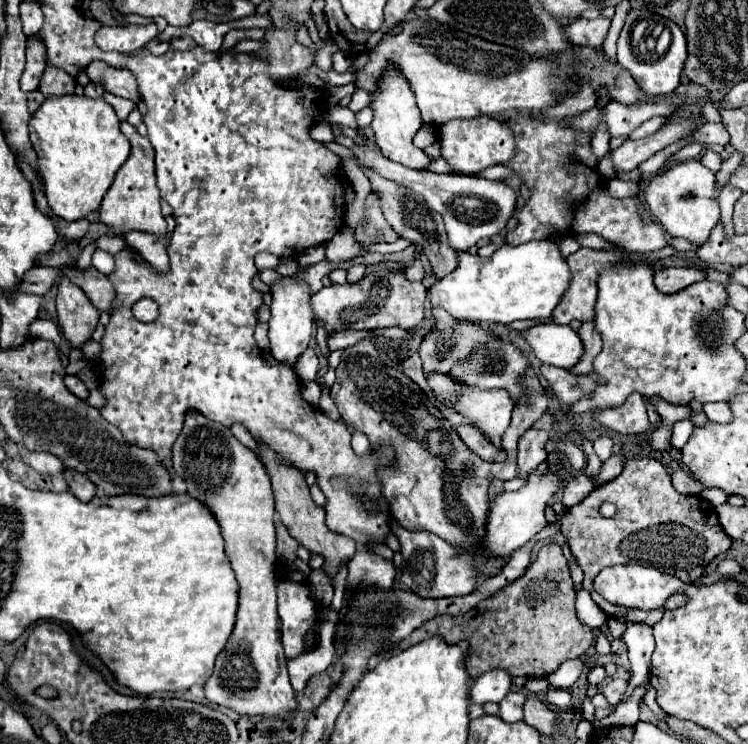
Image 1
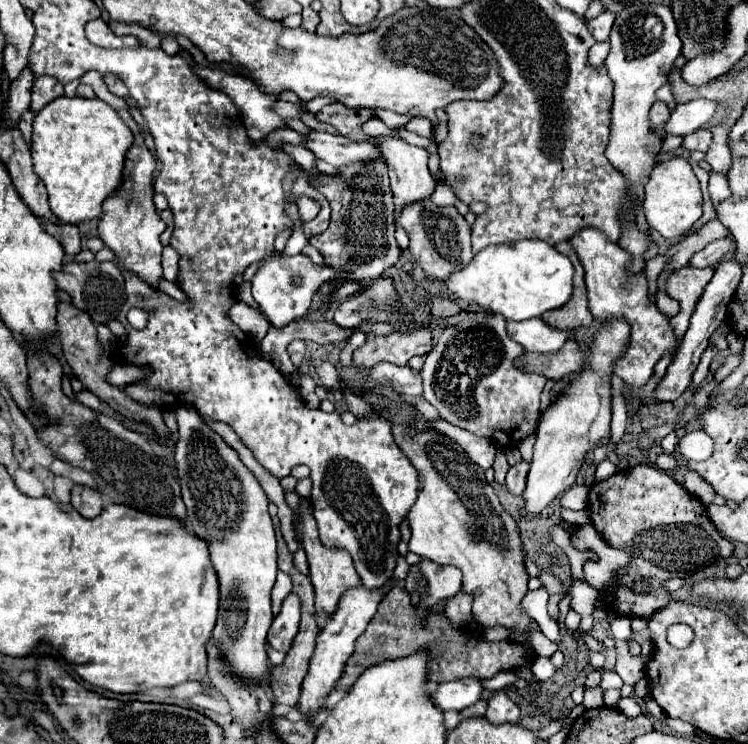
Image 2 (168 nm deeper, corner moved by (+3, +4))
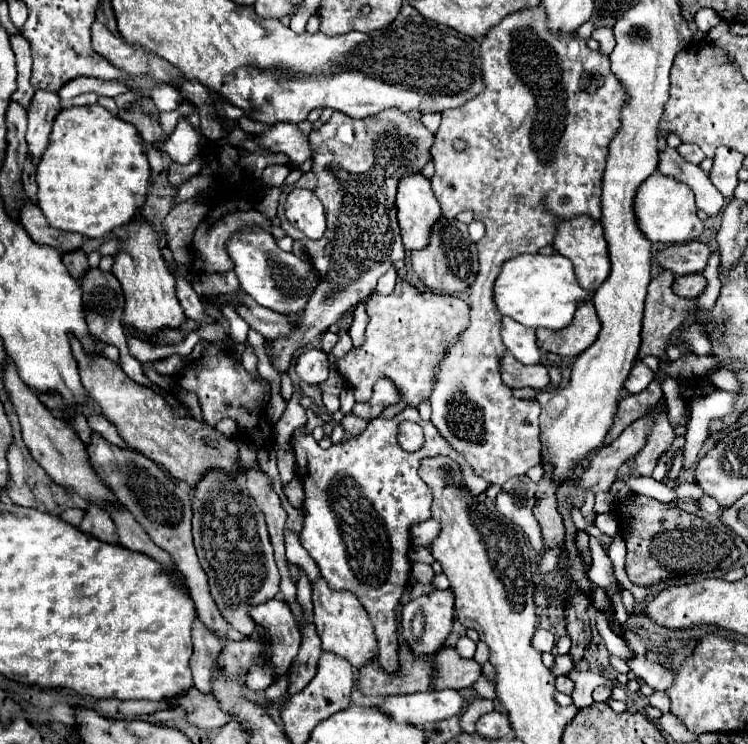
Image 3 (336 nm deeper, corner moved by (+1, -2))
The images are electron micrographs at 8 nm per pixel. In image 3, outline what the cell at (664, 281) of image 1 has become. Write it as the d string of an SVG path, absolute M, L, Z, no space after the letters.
M681 275L673 283L673 291L679 297L687 297L687 299L699 297L705 291L705 287L707 287L707 279L703 275Z

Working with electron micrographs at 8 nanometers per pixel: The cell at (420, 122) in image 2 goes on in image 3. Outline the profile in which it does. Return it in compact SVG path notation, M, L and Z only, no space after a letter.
M397 109L365 119L351 119L335 111L327 123L309 133L309 139L315 149L313 169L303 173L291 189L305 187L325 205L325 235L305 243L321 281L299 319L299 333L273 341L273 365L279 371L287 371L295 353L337 323L349 307L367 299L395 259L405 257L395 217L397 181L411 163L415 171L423 169L433 145L433 133L419 121L419 113L399 113Z

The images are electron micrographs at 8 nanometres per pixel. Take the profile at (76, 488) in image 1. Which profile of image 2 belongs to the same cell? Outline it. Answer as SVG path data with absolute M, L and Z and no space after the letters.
M75 485L71 491L71 505L85 517L97 517L103 511L103 499L99 495L99 491L93 491L89 487L83 485Z

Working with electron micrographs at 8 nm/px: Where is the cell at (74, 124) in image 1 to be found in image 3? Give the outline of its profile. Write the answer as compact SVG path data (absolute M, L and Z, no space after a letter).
M101 105L61 109L53 121L49 145L37 165L39 207L55 229L75 231L85 237L103 237L111 229L127 225L135 217L135 209L145 203L149 175L151 169L147 155L139 143L137 129L131 123L121 121Z

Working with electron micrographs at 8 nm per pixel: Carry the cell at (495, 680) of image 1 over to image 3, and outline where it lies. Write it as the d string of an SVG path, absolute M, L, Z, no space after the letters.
M457 689L425 691L387 697L379 707L395 721L411 721L419 727L451 719L463 709L463 695Z

